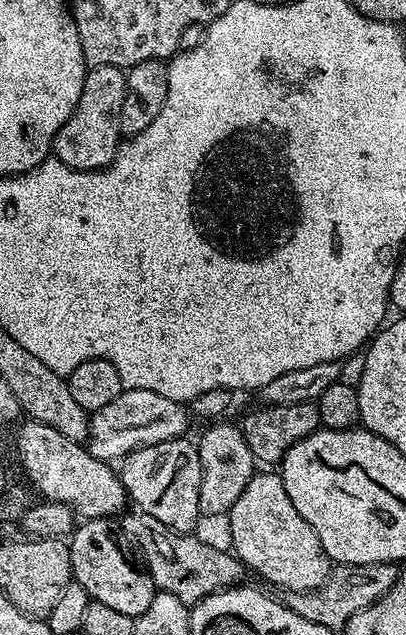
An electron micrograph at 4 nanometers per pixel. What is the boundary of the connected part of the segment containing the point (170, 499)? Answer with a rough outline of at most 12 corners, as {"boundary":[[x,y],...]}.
{"boundary":[[188,437],[120,459],[128,501],[193,534],[201,461]]}

